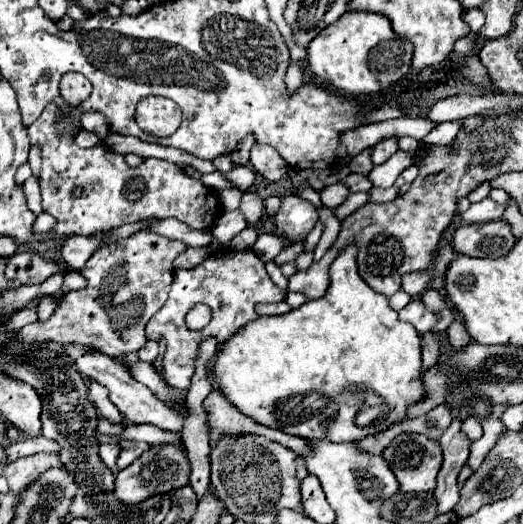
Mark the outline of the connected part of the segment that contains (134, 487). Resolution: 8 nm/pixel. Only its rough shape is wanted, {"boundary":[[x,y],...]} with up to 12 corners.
{"boundary":[[151,446],[115,476],[127,506],[189,484],[181,446]]}

